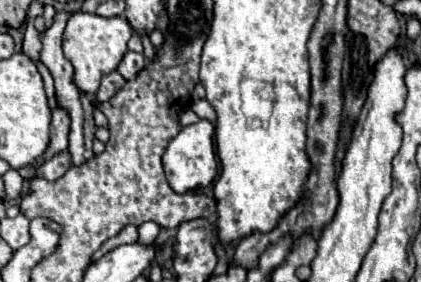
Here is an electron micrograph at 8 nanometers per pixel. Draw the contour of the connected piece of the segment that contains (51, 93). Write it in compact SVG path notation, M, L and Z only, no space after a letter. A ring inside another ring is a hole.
M36 62L36 64L38 64L38 70L40 70L40 74L42 74L42 80L44 80L44 88L49 106L52 108L52 110L54 110L58 104L55 95L54 80L52 76L50 76L48 68L46 68L42 62Z

